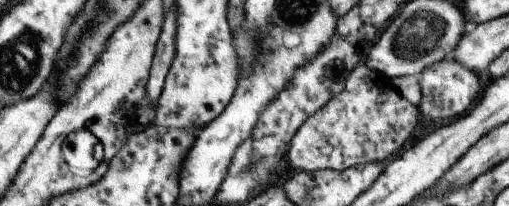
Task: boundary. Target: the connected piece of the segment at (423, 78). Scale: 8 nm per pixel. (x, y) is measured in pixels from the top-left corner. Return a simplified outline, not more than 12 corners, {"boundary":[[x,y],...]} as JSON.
{"boundary":[[444,57],[420,71],[418,111],[462,116],[477,101],[478,78]]}

